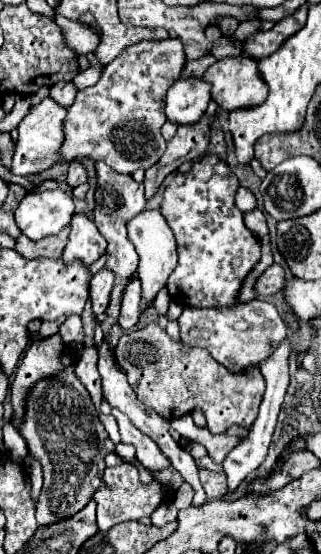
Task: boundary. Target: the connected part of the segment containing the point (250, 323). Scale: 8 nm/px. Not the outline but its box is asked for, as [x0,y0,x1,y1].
[179,300,287,370]

